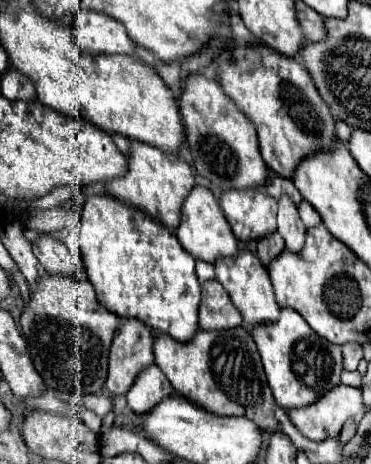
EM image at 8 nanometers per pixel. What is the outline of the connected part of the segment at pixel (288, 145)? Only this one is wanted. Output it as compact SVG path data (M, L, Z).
M261 44L257 48L233 48L225 50L217 56L217 68L219 68L219 82L225 94L249 116L249 120L257 128L259 136L259 148L265 164L281 178L293 178L293 172L297 170L297 164L309 154L317 154L323 150L333 150L337 132L335 132L335 118L329 112L329 106L321 100L313 78L309 78L309 72L305 72L305 66L297 62L295 58L281 56L279 52L271 50L269 46Z

